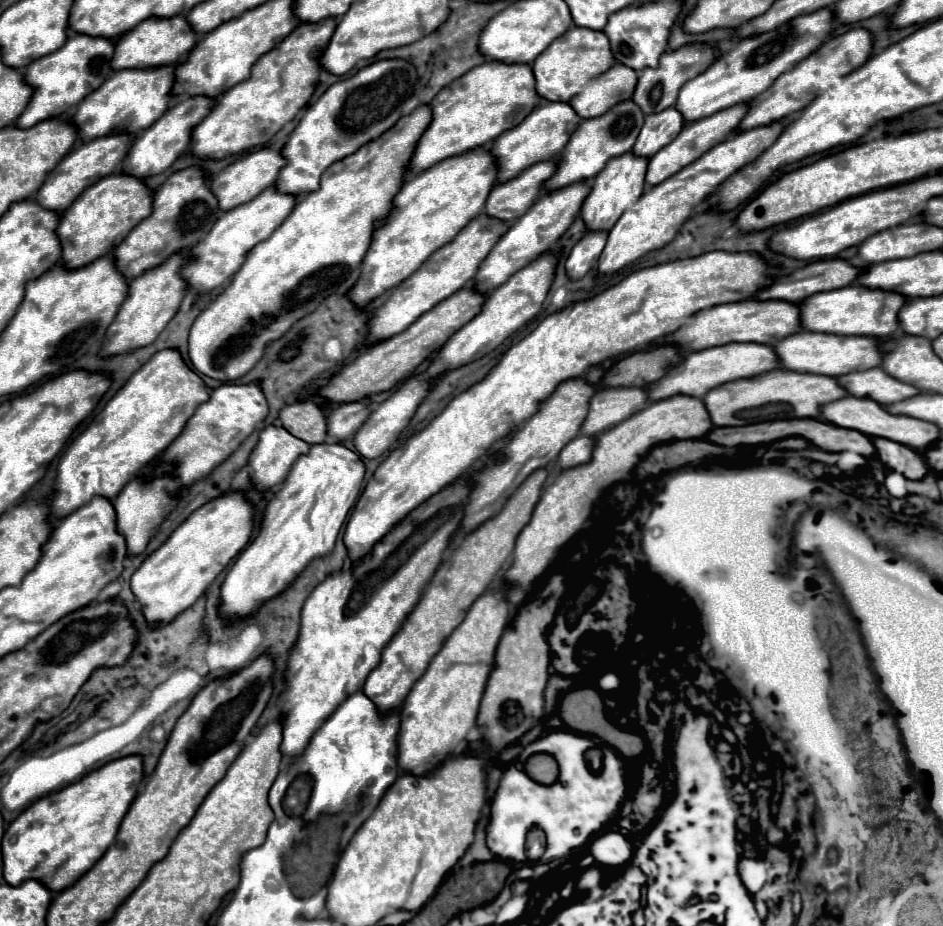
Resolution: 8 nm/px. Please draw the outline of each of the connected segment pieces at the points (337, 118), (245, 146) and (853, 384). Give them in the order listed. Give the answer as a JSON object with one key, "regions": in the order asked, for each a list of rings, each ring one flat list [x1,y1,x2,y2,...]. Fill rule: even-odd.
{"regions":[[[379,60,361,68,355,76,329,86,325,94,307,108,305,116,299,120,289,140,281,148,281,156,287,164,279,170,275,180,277,192,293,196,315,192,321,172,345,156,351,156,357,152,357,148,377,140,377,136,387,132,399,120,401,106,413,94,415,82,417,72,409,62]],[[335,20,317,24,299,24,281,44,269,50,251,68,251,76,225,92,211,112,191,132,191,152,201,160,223,160,227,156,249,152,267,144,295,114,309,102,315,92,319,64,313,52,325,48,333,34]],[[881,368,851,372,851,374,839,376,837,382,839,382,839,386,847,388,847,392,851,396,869,398,881,406,901,402,901,400,907,400,907,398,913,398,919,394,917,388,913,388,911,384,905,384,901,380,891,378]]]}

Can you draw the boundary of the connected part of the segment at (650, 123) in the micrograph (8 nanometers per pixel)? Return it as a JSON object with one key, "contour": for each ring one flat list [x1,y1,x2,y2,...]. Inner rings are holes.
{"contour":[[667,108,659,114,647,116,631,152,635,156,643,156,643,158,653,156,665,144,669,144,669,142,673,142,673,138,677,138,677,132,681,132,683,124,685,122,675,108]]}

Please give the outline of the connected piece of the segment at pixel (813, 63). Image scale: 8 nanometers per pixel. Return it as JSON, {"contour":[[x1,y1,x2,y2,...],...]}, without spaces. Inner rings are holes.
{"contour":[[853,28,841,36,829,38,813,54,809,54,803,62,799,62,793,70,781,74,761,96,755,96,747,104,747,114,741,120,737,132,753,130,759,126,769,126,773,122,781,122,781,120,795,116,797,112,801,112,801,108,811,104,821,92,829,90,843,76,859,68,869,58,869,52,871,52,871,34,865,28]]}

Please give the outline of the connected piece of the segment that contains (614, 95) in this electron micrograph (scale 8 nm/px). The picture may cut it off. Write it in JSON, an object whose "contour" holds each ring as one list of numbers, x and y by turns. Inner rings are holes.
{"contour":[[613,64,597,80,591,80,581,94,571,98,569,104,581,118,597,118,613,108,613,104,629,100,635,86,637,72,623,64]]}

